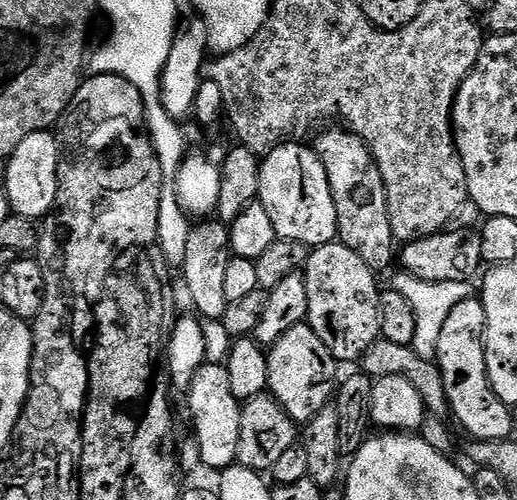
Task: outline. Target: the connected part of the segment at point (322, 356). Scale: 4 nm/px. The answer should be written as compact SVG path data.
M309 323L291 326L291 330L287 330L287 334L279 338L279 342L271 345L267 355L268 391L298 426L306 425L331 404L339 387L339 362L334 358L333 352L323 346L323 338L315 334Z

